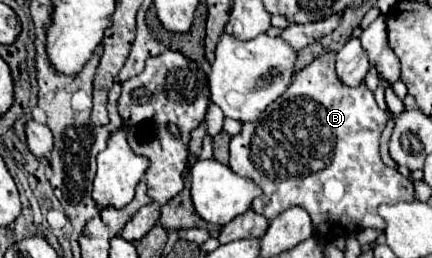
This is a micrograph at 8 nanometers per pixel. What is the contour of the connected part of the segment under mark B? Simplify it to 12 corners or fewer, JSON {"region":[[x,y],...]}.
{"region":[[327,51],[231,139],[275,219],[323,241],[413,201],[379,157],[387,111]]}

